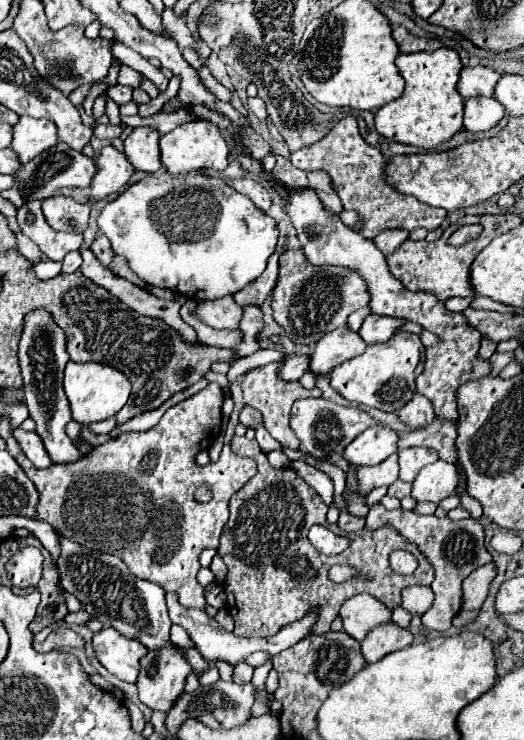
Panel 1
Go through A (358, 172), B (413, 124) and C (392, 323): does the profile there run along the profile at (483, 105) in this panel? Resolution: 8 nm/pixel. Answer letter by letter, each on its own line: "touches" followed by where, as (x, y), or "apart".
A: apart
B: touches (463, 113)
C: apart

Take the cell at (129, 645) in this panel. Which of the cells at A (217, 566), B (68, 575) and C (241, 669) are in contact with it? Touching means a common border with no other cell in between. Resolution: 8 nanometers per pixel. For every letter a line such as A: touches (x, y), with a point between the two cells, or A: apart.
A: apart
B: touches (127, 636)
C: apart

